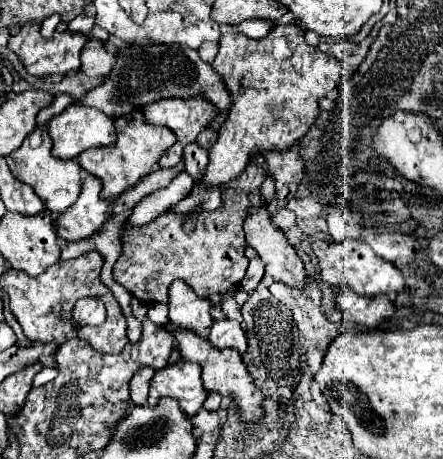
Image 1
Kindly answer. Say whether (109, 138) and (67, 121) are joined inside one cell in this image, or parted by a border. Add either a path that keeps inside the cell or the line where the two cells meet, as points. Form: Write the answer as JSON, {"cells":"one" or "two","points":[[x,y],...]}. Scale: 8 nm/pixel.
{"cells":"one","points":[[67,117]]}

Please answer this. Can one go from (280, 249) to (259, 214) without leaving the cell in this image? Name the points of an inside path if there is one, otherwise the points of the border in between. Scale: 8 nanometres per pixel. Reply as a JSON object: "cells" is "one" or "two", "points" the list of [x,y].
{"cells":"one","points":[[268,232]]}

